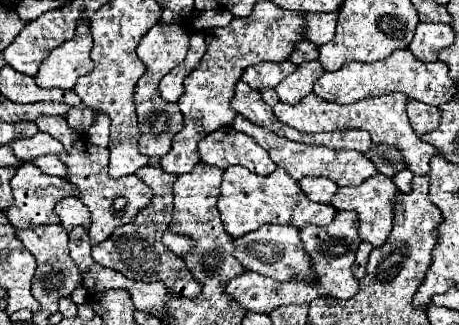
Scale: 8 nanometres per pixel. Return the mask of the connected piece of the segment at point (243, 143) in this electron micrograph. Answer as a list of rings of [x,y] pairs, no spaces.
[[[232,127],[218,129],[204,137],[198,145],[198,153],[204,163],[220,169],[242,165],[256,175],[270,175],[276,169],[276,163],[252,137],[242,135]]]

